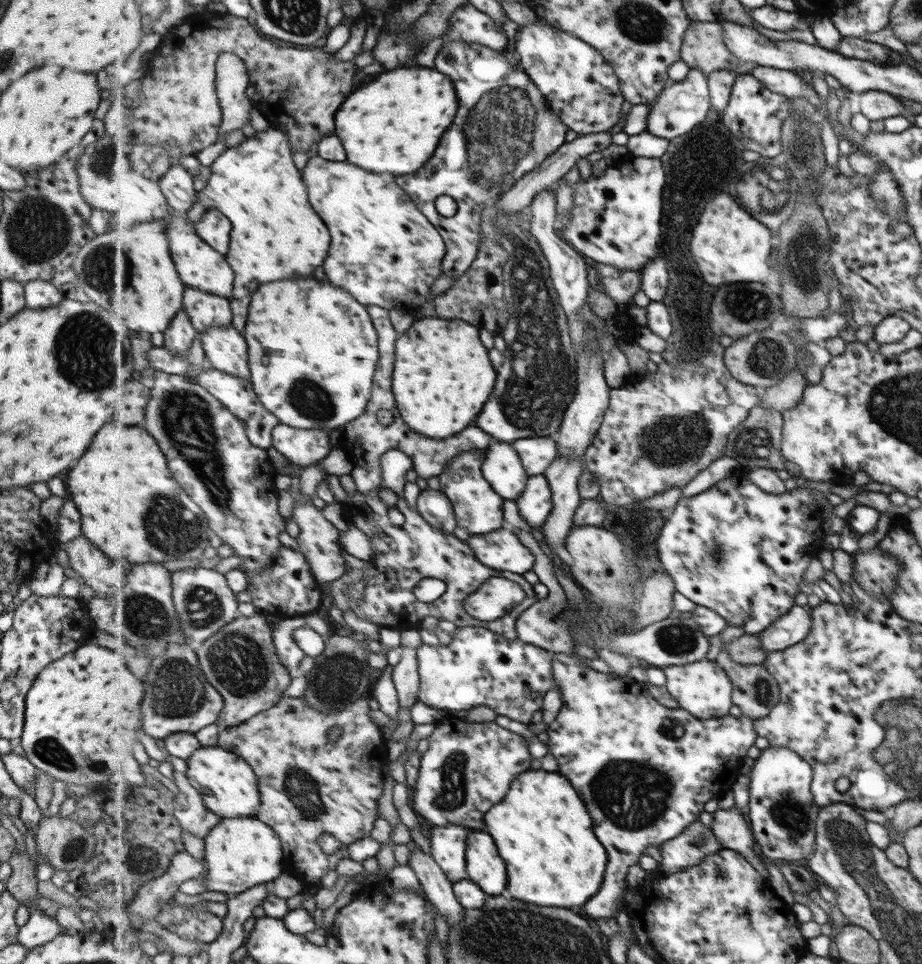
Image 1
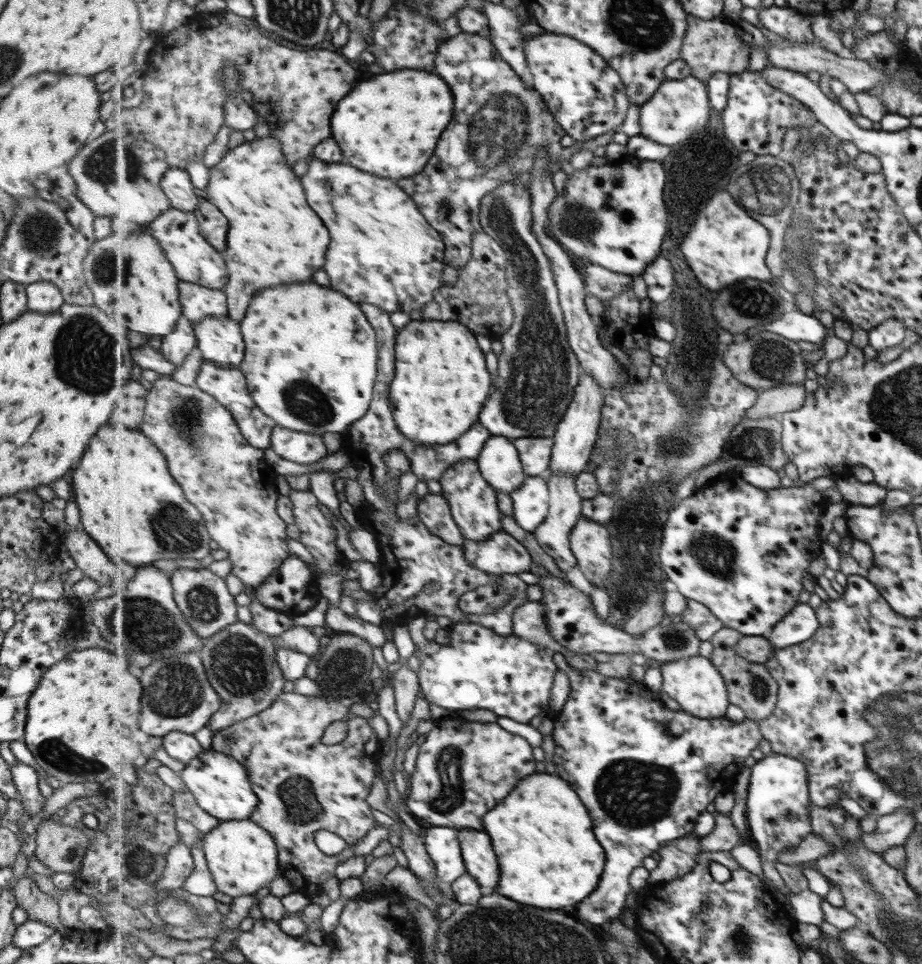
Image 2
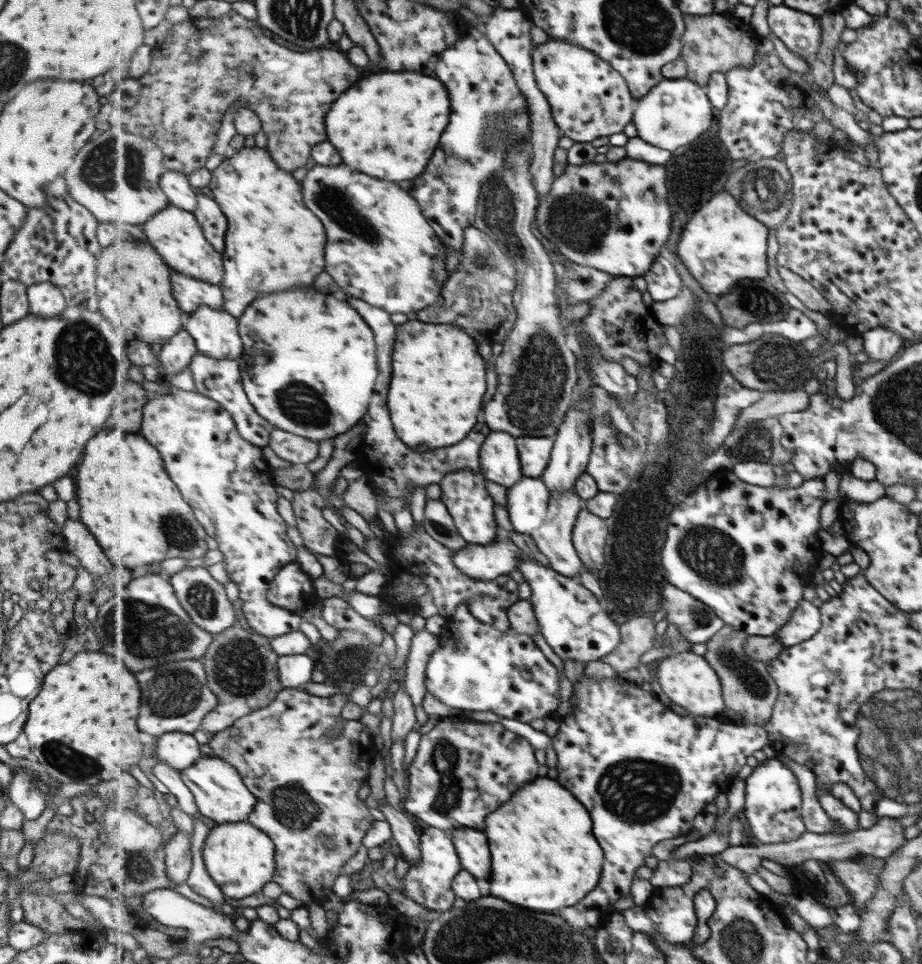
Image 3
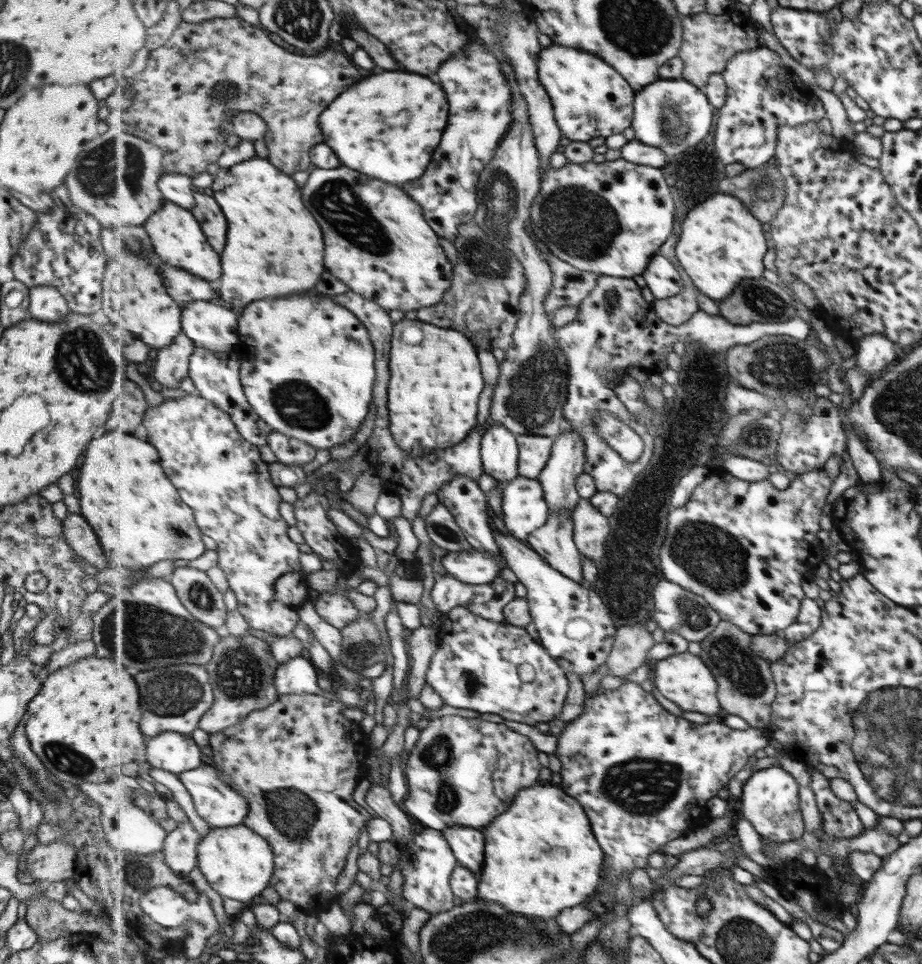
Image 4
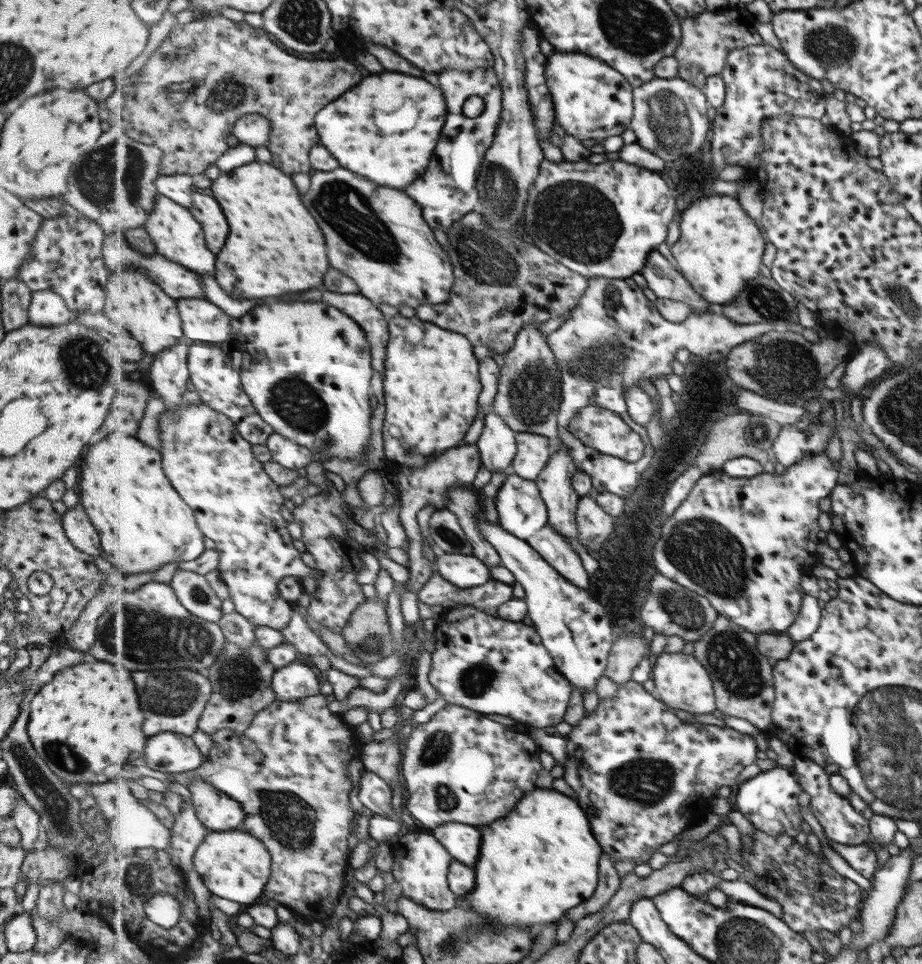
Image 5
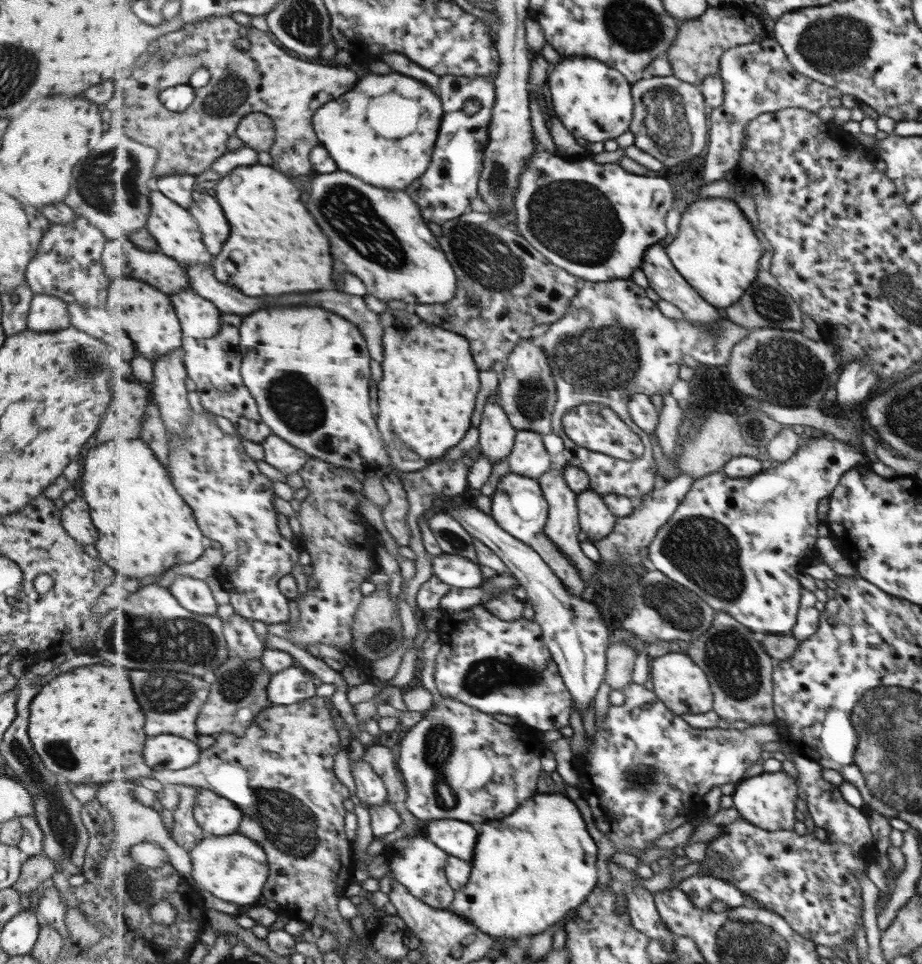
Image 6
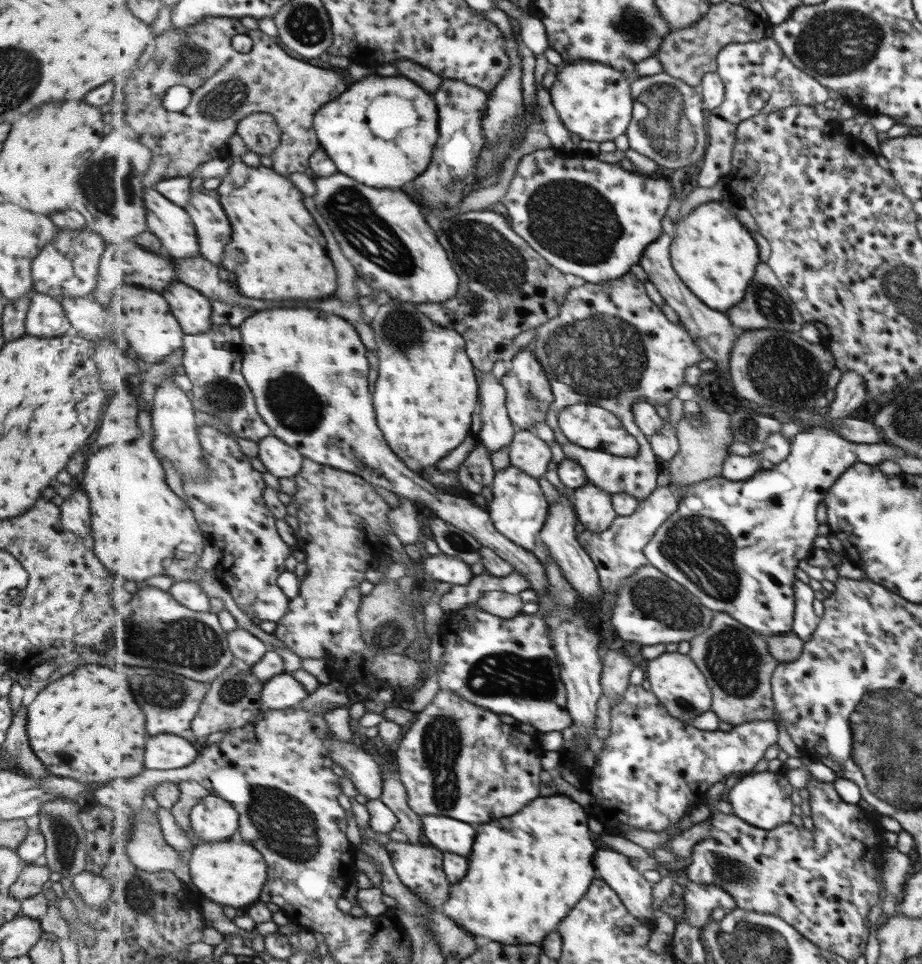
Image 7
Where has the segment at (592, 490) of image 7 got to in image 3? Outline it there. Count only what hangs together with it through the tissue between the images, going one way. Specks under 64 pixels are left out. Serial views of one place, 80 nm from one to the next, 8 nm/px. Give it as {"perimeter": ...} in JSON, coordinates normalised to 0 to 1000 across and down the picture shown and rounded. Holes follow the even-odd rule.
{"perimeter":[[[633,524],[623,546],[621,558],[624,568],[636,591],[643,595],[654,591],[658,585],[656,581],[656,568],[658,568],[656,564],[659,558],[657,538],[648,535]]]}

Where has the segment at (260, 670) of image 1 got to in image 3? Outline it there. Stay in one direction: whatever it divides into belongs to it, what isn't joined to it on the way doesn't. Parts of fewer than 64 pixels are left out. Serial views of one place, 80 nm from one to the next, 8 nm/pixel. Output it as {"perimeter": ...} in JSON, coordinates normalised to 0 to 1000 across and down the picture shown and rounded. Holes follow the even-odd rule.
{"perimeter":[[[253,648],[251,651],[232,659],[232,661],[233,664],[229,667],[220,686],[223,690],[223,698],[226,699],[229,716],[235,720],[238,730],[231,739],[223,743],[219,756],[236,760],[253,753],[257,746],[262,746],[273,739],[292,732],[302,723],[308,712],[306,711],[304,695],[302,693],[303,680],[296,673],[295,662],[285,660],[279,656],[270,656],[270,654],[257,648]]]}

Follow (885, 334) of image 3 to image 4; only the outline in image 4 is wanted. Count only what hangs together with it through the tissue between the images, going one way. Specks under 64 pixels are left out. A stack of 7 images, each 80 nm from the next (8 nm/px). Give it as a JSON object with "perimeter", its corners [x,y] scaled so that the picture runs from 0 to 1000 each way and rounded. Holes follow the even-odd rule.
{"perimeter":[[[947,346],[936,349],[930,357],[927,365],[928,378],[940,390],[953,386],[958,380],[963,380],[974,371],[974,365],[969,355],[960,353],[960,349]]]}

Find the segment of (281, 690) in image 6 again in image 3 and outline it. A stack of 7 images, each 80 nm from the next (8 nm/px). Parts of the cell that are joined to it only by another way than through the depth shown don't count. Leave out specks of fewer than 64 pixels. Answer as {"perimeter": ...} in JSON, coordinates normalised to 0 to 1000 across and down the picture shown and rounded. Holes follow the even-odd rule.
{"perimeter":[[[317,678],[302,682],[304,704],[309,715],[329,714],[339,703],[339,694],[345,692],[345,685],[333,678]]]}

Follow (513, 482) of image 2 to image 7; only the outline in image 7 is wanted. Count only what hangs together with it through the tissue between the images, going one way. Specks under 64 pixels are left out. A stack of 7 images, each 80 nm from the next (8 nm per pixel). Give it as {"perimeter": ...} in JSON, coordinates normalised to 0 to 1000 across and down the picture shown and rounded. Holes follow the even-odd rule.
{"perimeter":[[[522,386],[520,398],[522,400],[520,429],[524,438],[520,448],[521,459],[533,470],[537,470],[557,459],[561,446],[553,436],[549,418],[550,406],[543,393],[539,393],[533,386]]]}

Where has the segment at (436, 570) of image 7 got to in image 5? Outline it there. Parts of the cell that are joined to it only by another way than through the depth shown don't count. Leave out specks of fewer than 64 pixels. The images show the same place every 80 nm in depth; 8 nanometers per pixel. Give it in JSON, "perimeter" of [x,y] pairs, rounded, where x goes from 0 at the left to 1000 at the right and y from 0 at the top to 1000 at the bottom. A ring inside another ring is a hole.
{"perimeter":[[[475,573],[472,588],[480,600],[501,611],[524,608],[534,601],[534,587],[514,576]]]}

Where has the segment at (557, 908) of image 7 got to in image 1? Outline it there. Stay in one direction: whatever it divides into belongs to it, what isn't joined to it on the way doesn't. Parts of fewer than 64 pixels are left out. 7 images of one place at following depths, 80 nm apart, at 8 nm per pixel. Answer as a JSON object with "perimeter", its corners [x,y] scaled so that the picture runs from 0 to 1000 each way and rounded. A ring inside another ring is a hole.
{"perimeter":[[[587,798],[563,803],[550,830],[527,844],[527,863],[537,867],[554,900],[551,923],[559,932],[618,943],[636,940],[652,924],[662,886],[645,867],[634,832],[613,805]]]}

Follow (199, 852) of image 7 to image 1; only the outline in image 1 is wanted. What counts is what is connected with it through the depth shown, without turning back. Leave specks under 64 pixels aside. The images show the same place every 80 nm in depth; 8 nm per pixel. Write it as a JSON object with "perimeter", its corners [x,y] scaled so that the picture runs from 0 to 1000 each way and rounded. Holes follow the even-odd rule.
{"perimeter":[[[279,846],[243,849],[241,853],[229,861],[222,869],[223,874],[223,898],[226,899],[226,923],[241,925],[248,930],[261,927],[280,917],[296,915],[310,904],[308,880],[305,869],[300,867],[294,857],[281,851]]]}

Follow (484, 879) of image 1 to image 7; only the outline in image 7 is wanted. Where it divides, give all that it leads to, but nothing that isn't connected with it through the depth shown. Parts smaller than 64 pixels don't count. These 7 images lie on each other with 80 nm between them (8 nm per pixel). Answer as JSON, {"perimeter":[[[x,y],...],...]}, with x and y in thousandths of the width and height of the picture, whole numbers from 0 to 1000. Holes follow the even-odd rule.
{"perimeter":[[[465,844],[458,846],[462,873],[483,884],[491,884],[500,888],[511,888],[514,883],[515,859],[511,855]]]}

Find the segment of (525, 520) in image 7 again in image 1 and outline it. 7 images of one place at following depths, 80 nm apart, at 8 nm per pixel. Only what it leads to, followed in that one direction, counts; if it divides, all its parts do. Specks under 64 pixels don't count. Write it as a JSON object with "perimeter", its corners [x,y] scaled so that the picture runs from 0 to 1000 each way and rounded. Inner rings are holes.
{"perimeter":[[[591,492],[575,493],[570,509],[561,521],[566,536],[577,548],[587,548],[600,531],[599,515],[599,506]]]}

